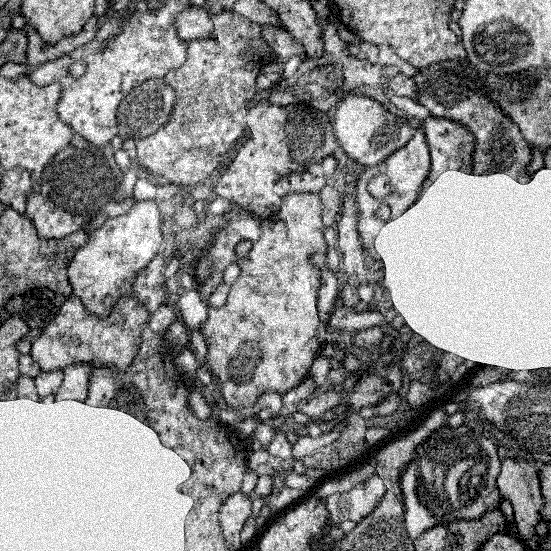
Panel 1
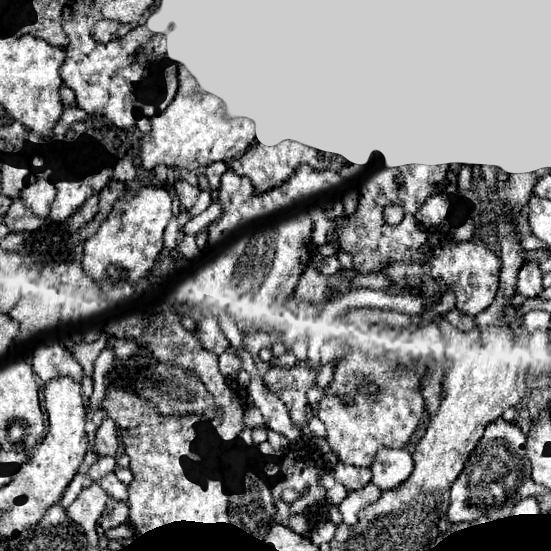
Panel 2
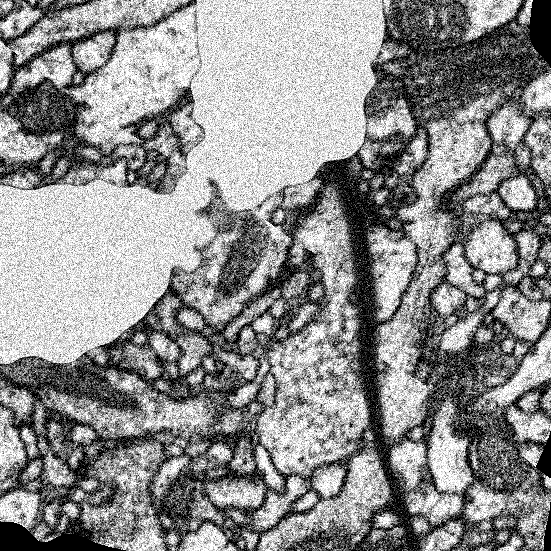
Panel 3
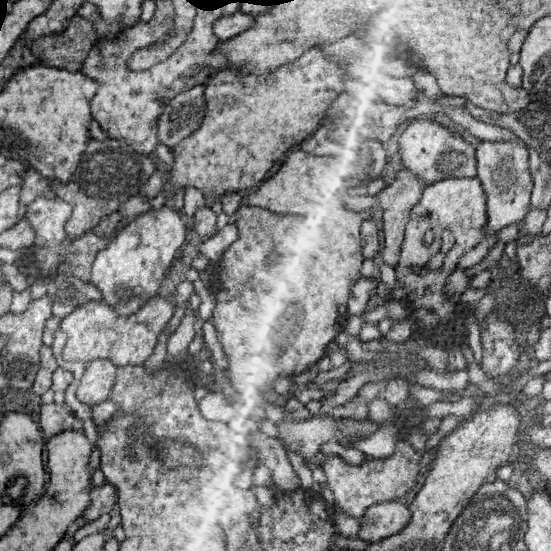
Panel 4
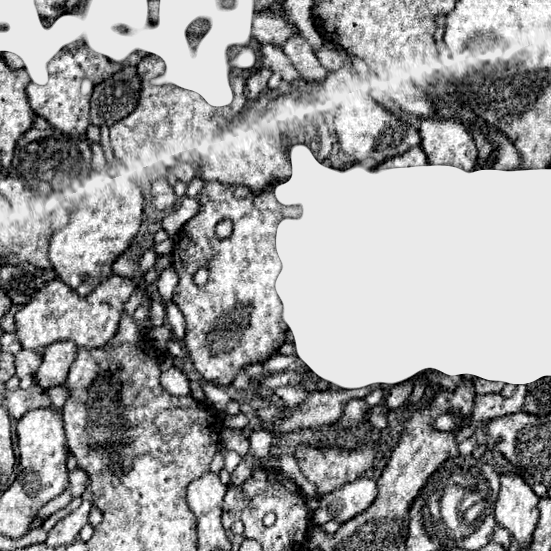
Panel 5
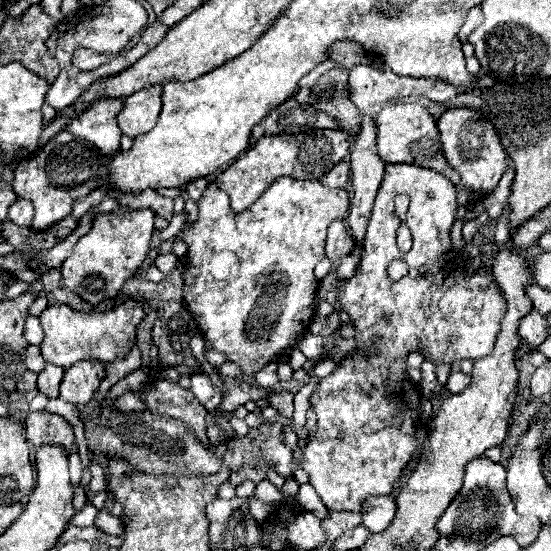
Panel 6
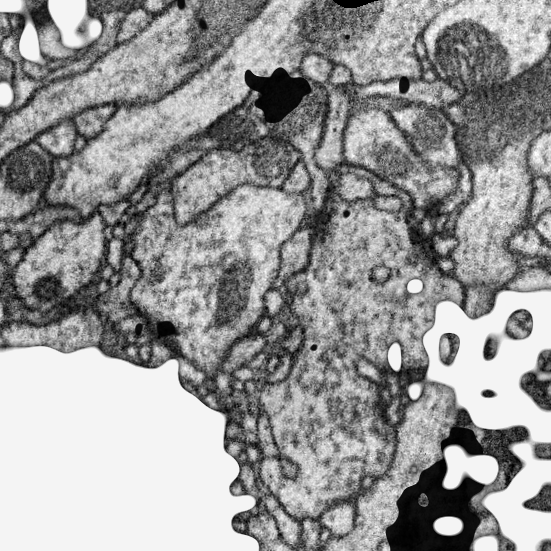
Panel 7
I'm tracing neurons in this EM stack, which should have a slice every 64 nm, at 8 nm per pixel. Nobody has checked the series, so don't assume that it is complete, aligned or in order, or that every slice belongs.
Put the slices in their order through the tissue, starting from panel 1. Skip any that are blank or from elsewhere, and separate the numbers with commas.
1, 5, 4, 2, 6, 3, 7

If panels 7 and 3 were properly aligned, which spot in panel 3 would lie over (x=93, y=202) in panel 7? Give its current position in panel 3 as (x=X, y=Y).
(x=113, y=146)

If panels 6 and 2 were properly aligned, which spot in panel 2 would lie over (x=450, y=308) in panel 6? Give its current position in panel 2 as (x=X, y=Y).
(x=450, y=259)

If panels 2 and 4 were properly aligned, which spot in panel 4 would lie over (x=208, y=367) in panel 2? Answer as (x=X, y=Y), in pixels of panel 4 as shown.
(x=214, y=433)

